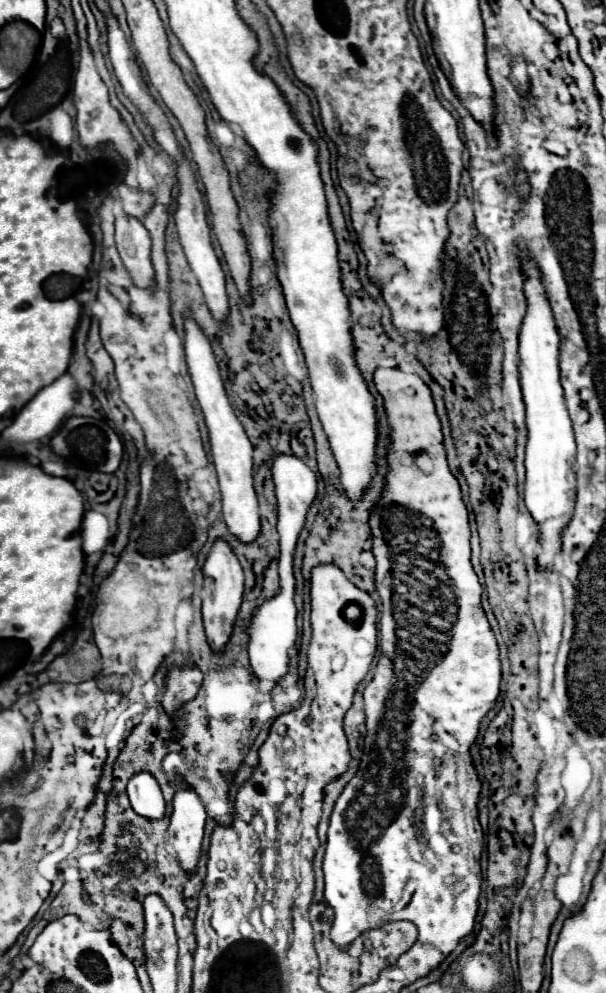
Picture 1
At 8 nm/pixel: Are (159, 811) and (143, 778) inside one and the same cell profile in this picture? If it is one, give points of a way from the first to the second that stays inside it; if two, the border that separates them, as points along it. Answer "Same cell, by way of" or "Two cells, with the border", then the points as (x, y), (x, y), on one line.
Same cell, by way of (146, 795)

